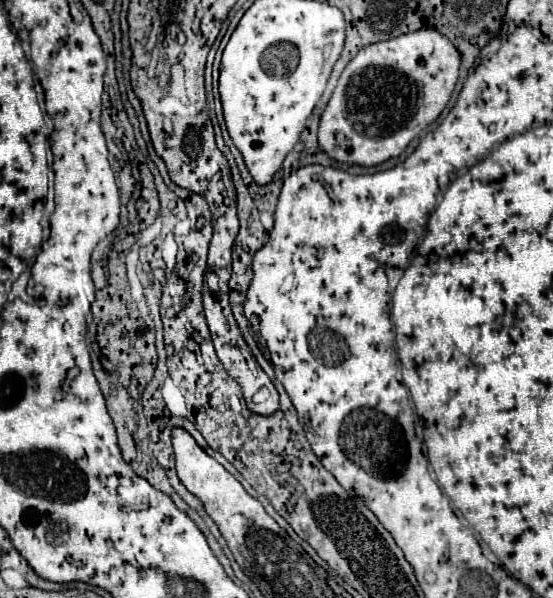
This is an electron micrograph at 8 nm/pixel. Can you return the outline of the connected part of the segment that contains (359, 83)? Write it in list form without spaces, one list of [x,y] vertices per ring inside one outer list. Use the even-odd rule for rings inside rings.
[[[420,28],[418,32],[408,32],[398,38],[364,46],[344,68],[332,98],[322,112],[318,128],[320,148],[338,162],[360,166],[376,166],[400,156],[404,148],[442,114],[458,82],[458,70],[460,52],[444,34],[434,28]]]

